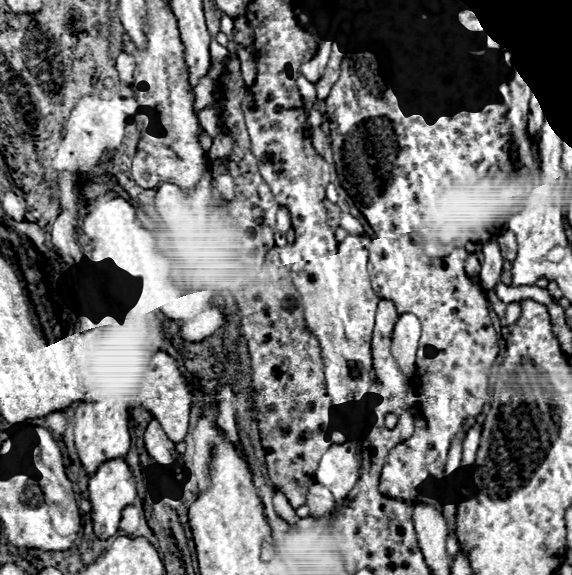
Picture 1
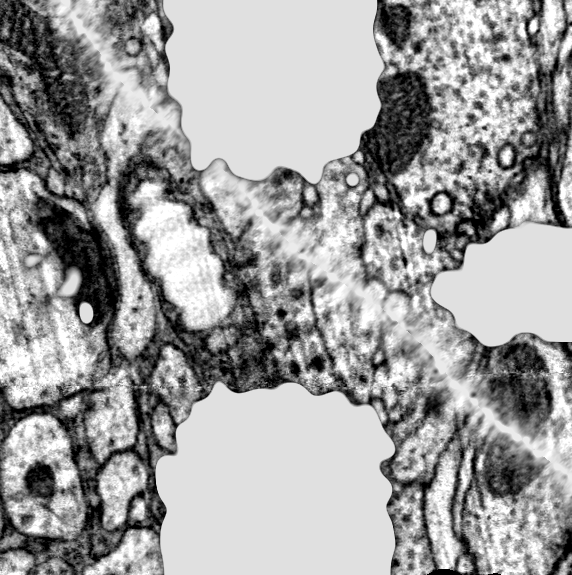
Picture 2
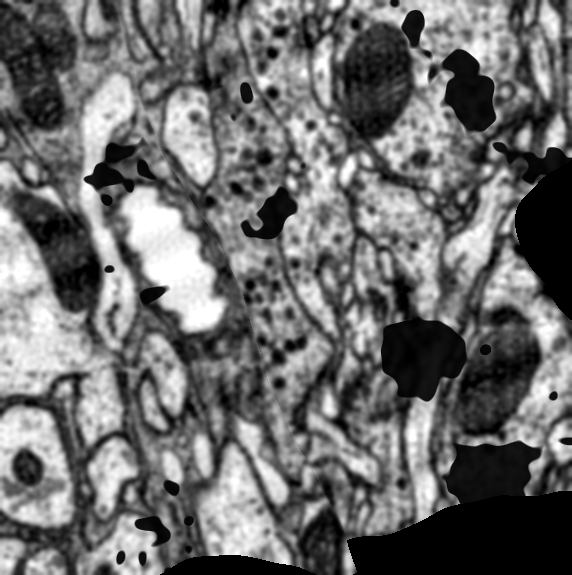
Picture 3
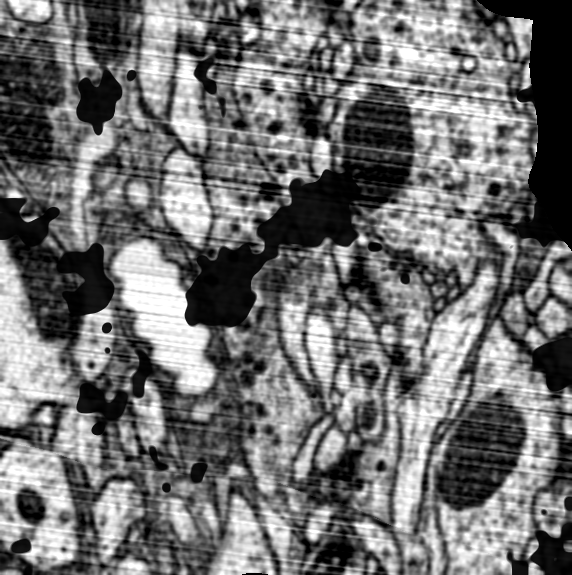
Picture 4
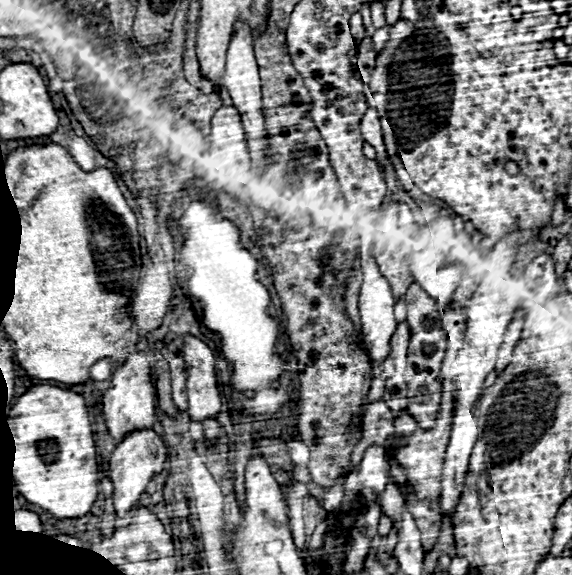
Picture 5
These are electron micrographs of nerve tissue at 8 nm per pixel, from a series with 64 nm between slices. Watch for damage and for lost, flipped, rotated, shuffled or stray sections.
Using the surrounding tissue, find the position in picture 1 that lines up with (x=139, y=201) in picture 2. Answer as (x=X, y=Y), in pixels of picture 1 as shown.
(x=97, y=225)

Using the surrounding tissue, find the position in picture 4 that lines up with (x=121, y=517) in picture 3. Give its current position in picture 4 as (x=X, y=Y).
(x=122, y=556)

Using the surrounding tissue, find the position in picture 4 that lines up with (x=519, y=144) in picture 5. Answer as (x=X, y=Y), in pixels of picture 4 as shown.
(x=480, y=195)

